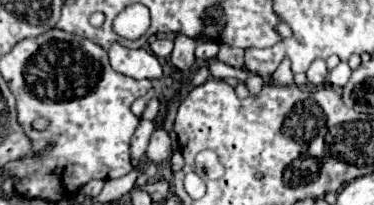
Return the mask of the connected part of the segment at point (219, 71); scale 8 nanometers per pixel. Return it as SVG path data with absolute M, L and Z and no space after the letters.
M213 61L209 65L209 71L215 79L237 79L241 83L247 83L247 79L251 77L251 73L243 67L231 67L231 65L225 65L221 61Z

